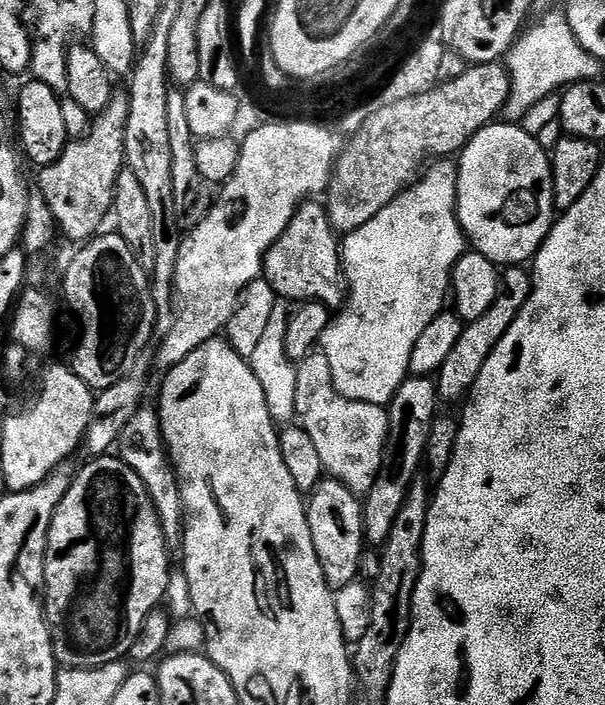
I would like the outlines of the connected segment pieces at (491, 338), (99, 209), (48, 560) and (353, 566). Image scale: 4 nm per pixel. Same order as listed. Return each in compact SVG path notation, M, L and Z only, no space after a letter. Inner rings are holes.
M508 266L503 269L502 283L490 310L486 310L486 314L482 314L482 318L471 321L465 327L462 338L458 338L458 346L454 346L454 350L450 350L450 358L446 358L446 362L442 362L439 372L435 373L436 395L441 401L456 400L460 395L461 399L472 391L482 366L486 366L486 358L490 358L494 346L498 346L498 342L506 334L506 330L514 322L514 318L518 318L531 289L532 281L529 273L523 267Z
M113 91L110 106L95 113L88 132L73 139L62 150L56 162L39 169L39 195L44 197L55 216L59 231L72 240L87 242L101 231L104 219L113 211L116 179L126 168L124 143L126 124L130 117L129 93ZM100 228L100 229L99 229Z
M116 454L98 456L87 463L73 475L70 490L54 510L42 573L44 621L48 623L57 665L65 669L101 668L123 661L131 653L146 614L157 611L160 599L168 592L170 545L142 478Z
M324 478L311 493L305 512L315 554L332 591L357 581L362 552L366 549L363 505L359 497L340 480Z

